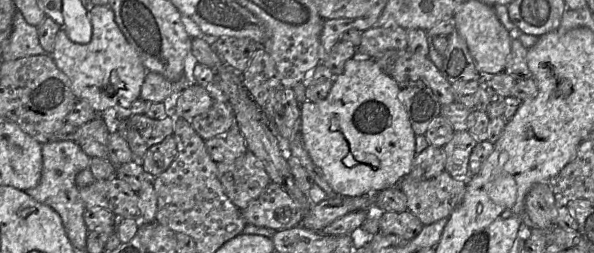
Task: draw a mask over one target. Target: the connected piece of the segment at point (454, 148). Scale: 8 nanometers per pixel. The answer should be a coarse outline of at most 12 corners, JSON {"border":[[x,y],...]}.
{"border":[[456,132],[444,146],[445,171],[455,179],[469,175],[477,141]]}

